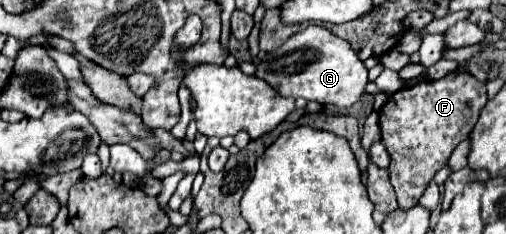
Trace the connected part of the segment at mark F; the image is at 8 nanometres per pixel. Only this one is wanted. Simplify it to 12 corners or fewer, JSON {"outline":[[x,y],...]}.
{"outline":[[469,72],[379,110],[401,210],[419,202],[485,104]]}

